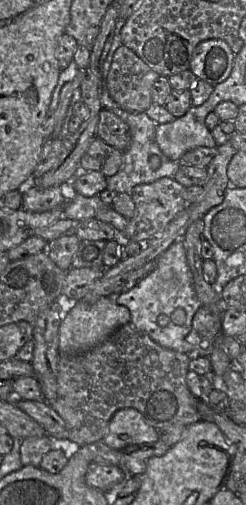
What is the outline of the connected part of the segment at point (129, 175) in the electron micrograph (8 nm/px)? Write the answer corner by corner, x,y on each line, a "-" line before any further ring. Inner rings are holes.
119,17
117,19
113,42
110,47
109,53
102,66
102,77
101,77
101,105
102,109
108,109
121,118
130,129
131,133
131,143
128,149
123,153
123,162
120,166
118,172
112,177
107,178
107,187
106,189
113,190
120,193
130,194
132,189
140,184
150,184
161,178
169,177
174,178
176,172
180,167
180,161
173,161
166,157
160,150
158,144
156,143
155,134
157,123
150,119
150,117
145,113
134,113
122,109
110,96
109,90
107,87
107,77
113,61
114,54
116,50
121,46
121,30
127,19
-
157,155
161,159
161,165
158,169
153,170
150,167
150,156

